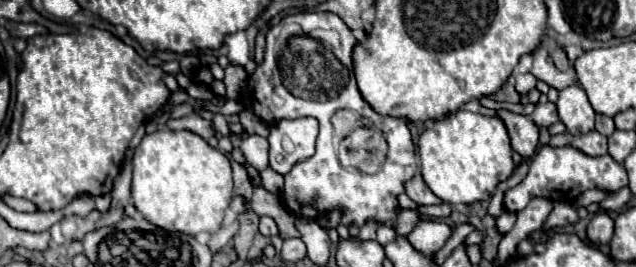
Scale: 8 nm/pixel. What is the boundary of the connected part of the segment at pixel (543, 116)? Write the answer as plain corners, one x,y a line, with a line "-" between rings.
545,102
545,104
537,104
535,106
535,112
531,114
531,118
533,118
533,122
541,128
549,128
551,124
555,124
557,120
559,120
559,114
557,114
557,108
555,108
555,104
551,104
551,102

